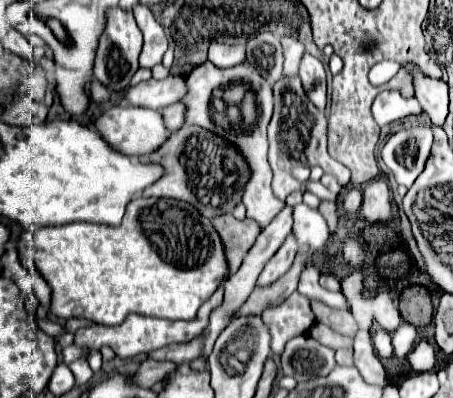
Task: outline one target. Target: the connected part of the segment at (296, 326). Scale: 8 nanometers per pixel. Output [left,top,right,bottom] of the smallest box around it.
[261,292,315,354]

